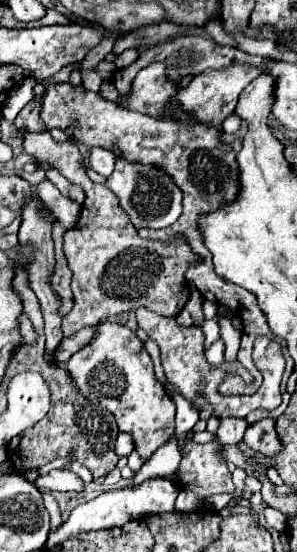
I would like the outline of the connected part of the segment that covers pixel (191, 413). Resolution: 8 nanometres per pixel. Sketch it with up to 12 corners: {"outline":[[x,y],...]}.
{"outline":[[171,383],[165,385],[177,405],[179,449],[185,433],[201,419],[199,411]]}

